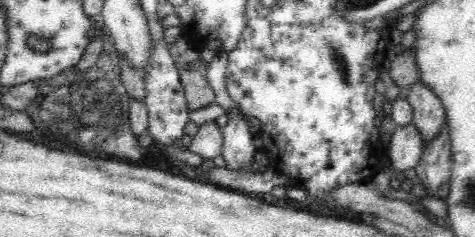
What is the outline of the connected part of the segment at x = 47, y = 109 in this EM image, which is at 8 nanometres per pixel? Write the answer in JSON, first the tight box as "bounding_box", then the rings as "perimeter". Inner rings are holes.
{"bounding_box":[24,42,139,158],"perimeter":[[[111,42],[104,43],[102,56],[91,70],[78,74],[73,65],[61,74],[38,82],[39,93],[24,111],[35,125],[29,136],[32,143],[46,146],[47,138],[49,148],[63,152],[103,154],[101,158],[139,157],[139,141],[130,124],[130,96],[122,84],[119,56]]]}

